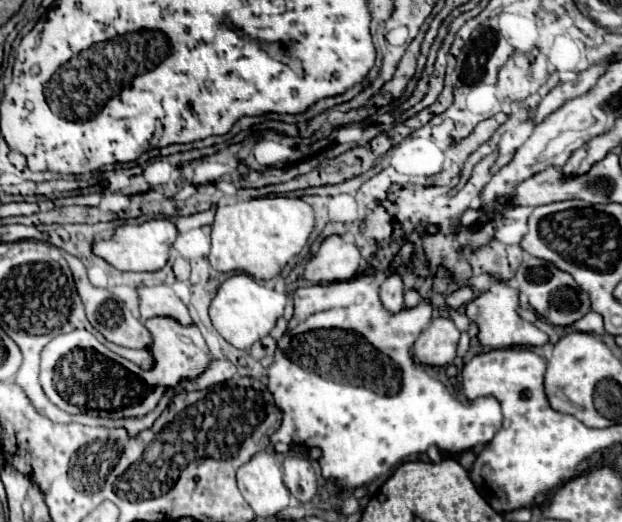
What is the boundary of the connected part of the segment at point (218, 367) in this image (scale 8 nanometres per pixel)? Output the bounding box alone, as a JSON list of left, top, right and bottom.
[182,359,236,387]

